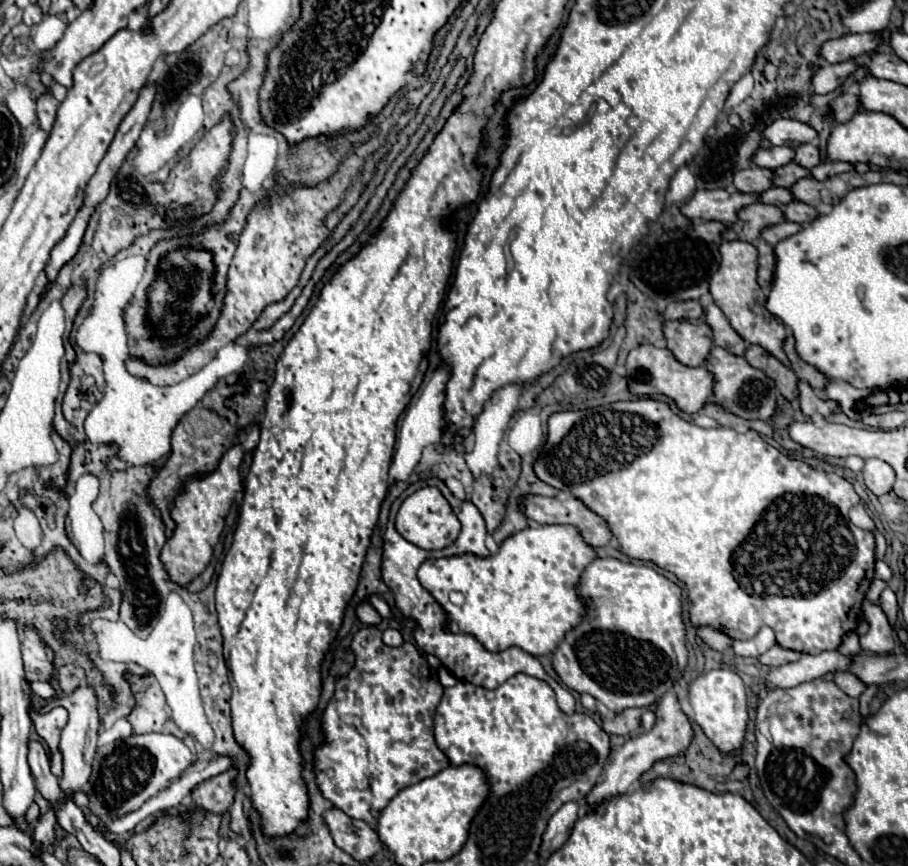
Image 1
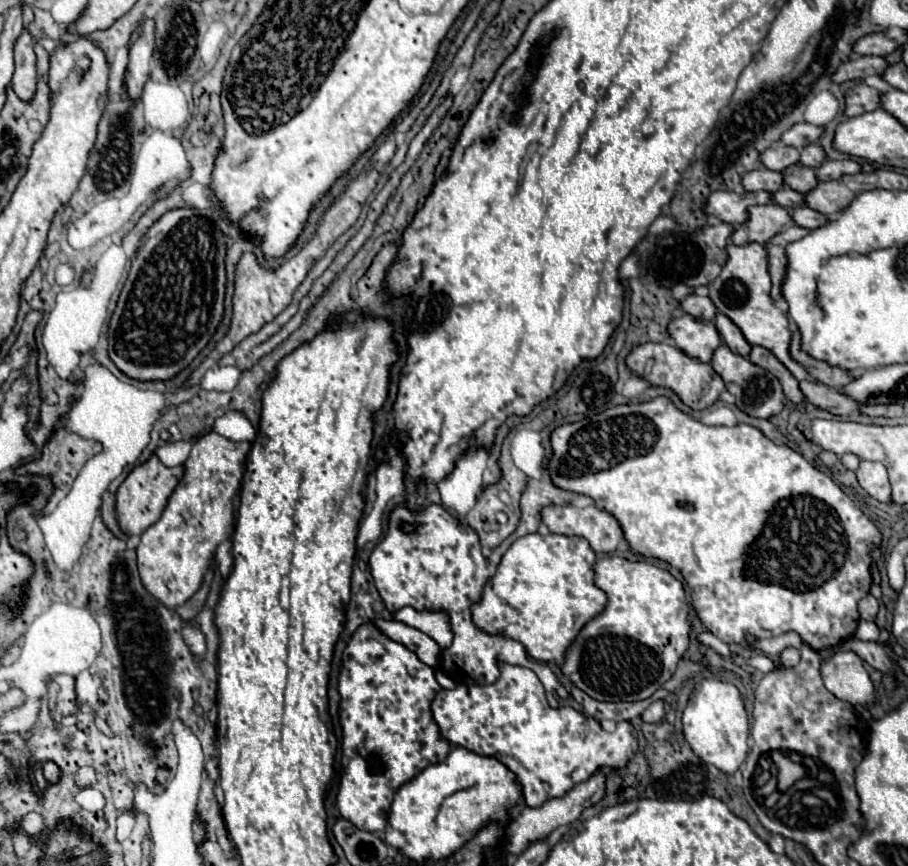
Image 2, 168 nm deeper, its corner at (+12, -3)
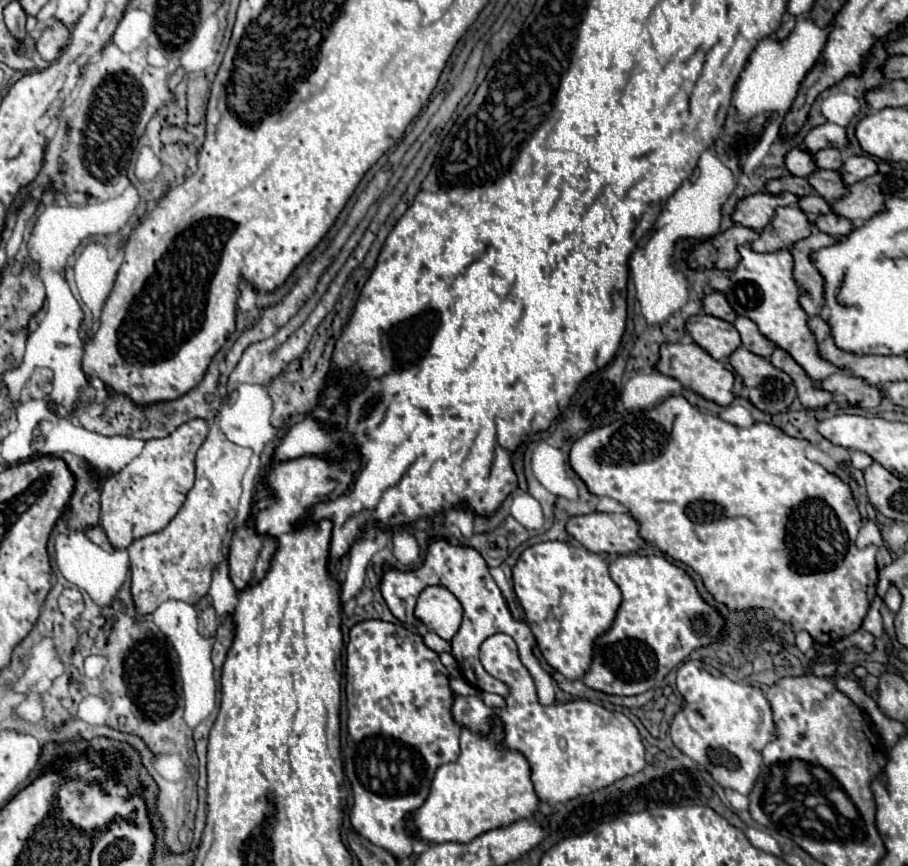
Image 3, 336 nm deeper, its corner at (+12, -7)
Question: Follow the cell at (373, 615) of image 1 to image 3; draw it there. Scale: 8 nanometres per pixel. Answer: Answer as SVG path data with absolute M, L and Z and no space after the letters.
M424 633L422 635L424 637L424 645L428 645L428 649L432 649L432 651L436 651L436 653L442 653L442 651L450 651L450 643L448 641L444 641L444 639L440 639L436 633Z

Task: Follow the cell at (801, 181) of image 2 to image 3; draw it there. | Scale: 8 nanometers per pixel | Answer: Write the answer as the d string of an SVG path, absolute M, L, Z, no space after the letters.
M816 169L812 175L806 177L808 183L812 185L812 189L826 201L834 201L834 199L840 199L842 195L846 195L846 187L840 179L840 173L836 171L822 171L822 169Z

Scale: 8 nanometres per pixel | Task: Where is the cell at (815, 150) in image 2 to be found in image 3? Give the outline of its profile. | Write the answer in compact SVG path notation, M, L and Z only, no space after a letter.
M822 149L814 153L814 161L818 169L834 169L838 171L842 167L842 157L838 149Z

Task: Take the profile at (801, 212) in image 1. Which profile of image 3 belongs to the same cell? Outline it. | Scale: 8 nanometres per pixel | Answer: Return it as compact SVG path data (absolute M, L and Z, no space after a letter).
M828 213L828 215L820 215L816 217L816 221L812 221L814 227L818 227L820 231L834 235L834 237L844 237L852 231L852 223L836 213Z

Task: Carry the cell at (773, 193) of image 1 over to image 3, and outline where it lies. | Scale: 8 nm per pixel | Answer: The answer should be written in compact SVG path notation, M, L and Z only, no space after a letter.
M818 195L800 197L800 199L798 199L798 207L800 207L810 219L814 219L816 215L824 215L824 213L830 211L830 205L828 205L822 197L818 197Z

